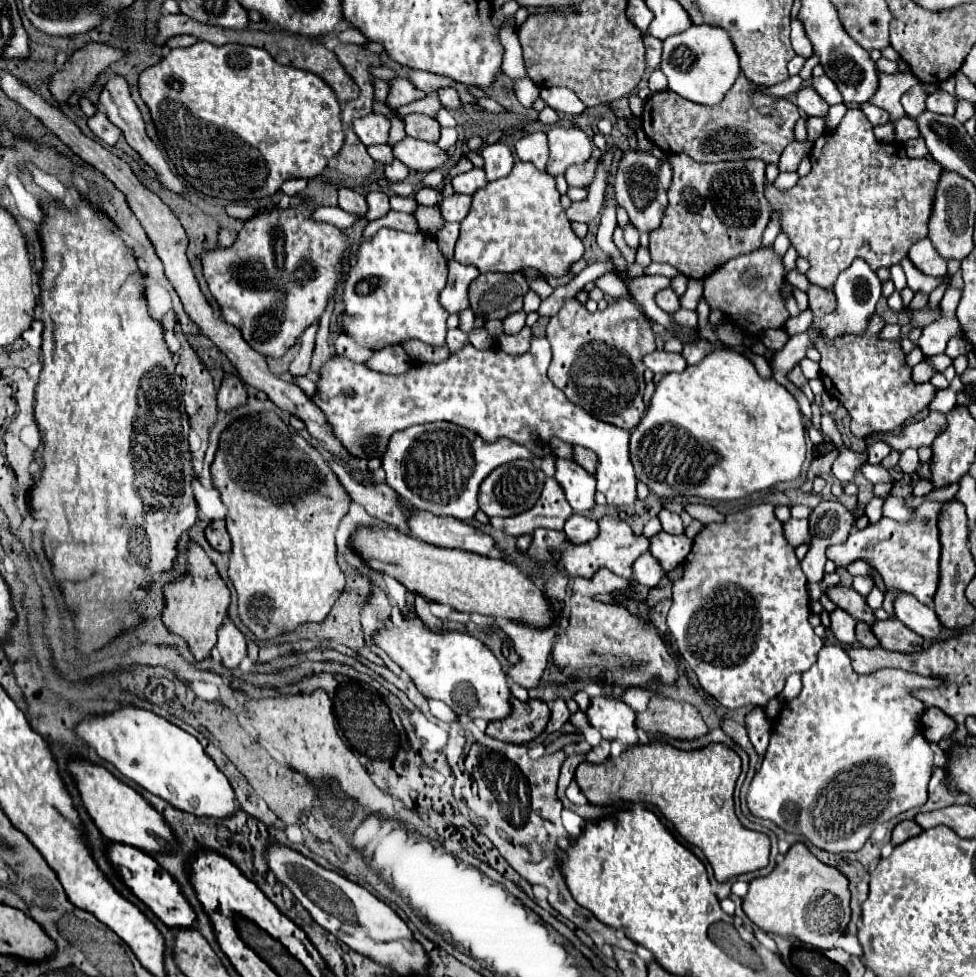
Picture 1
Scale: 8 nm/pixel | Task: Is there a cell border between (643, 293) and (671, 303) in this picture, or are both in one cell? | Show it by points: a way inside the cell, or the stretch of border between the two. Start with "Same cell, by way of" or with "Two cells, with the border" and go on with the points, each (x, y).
Two cells, with the border (670, 314), (665, 313), (665, 311), (663, 311), (657, 305), (655, 297), (656, 292), (662, 291), (663, 289), (666, 289), (667, 287), (671, 286)

